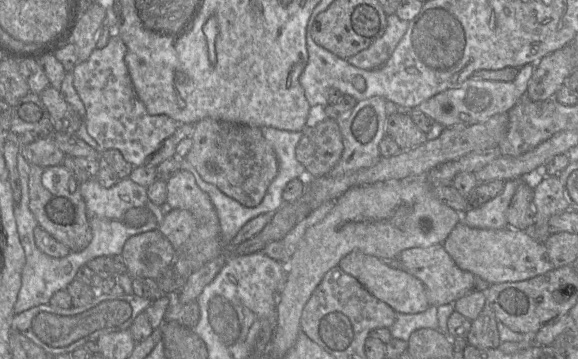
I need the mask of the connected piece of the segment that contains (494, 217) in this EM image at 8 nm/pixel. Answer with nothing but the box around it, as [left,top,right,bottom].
[461,179,527,229]

